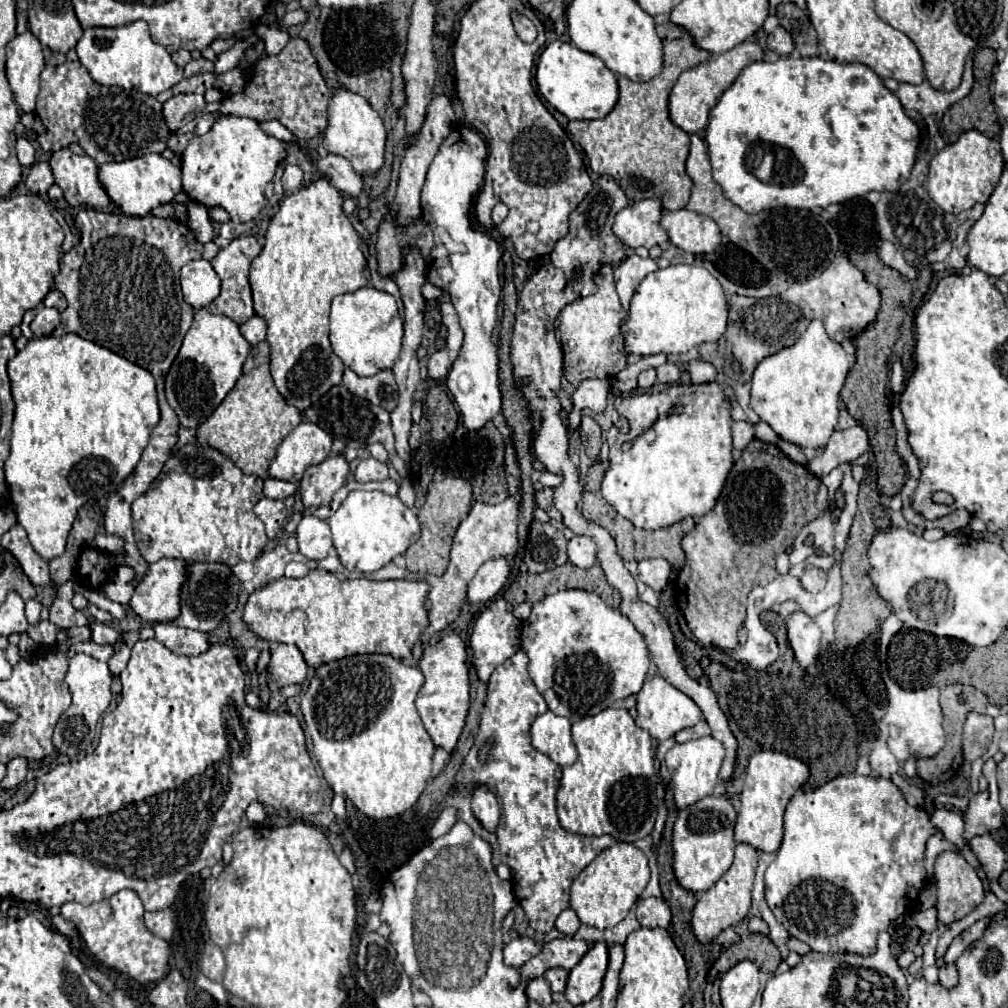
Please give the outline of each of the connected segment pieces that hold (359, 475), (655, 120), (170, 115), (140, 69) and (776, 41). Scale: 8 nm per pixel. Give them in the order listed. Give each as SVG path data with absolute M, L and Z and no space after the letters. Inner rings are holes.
M365 458L359 462L355 468L355 480L357 482L377 482L377 480L387 480L387 464L375 460L375 458Z
M673 22L657 24L657 36L663 42L663 70L649 82L633 82L619 78L619 100L615 108L599 120L569 122L567 130L583 148L595 174L613 176L629 200L639 196L659 196L665 210L681 210L691 194L691 180L685 174L689 152L689 134L673 126L669 120L667 98L679 74L709 60L709 54L693 44L693 38ZM677 148L677 150L671 150ZM655 176L655 178L651 178Z
M183 93L169 98L163 104L163 116L171 132L177 132L181 126L195 118L195 113L206 107L204 96L195 93Z
M143 20L119 28L87 28L75 50L79 50L79 60L93 80L105 86L121 86L125 90L135 88L137 92L157 96L185 78L183 68L171 60L171 54L151 40L149 26Z
M777 26L777 28L767 36L767 46L769 46L769 50L777 52L779 56L787 56L787 54L791 54L791 52L795 50L795 44L793 44L791 34L789 34L785 28L781 28L781 26Z

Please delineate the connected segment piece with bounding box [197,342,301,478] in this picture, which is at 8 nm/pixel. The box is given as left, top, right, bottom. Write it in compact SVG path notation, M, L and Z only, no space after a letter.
M261 342L251 348L243 374L225 396L225 400L215 408L215 412L197 428L197 442L201 446L211 446L227 456L243 474L267 478L269 464L275 458L277 446L287 438L287 434L301 422L301 412L285 404L277 392L273 378L269 374L269 344Z

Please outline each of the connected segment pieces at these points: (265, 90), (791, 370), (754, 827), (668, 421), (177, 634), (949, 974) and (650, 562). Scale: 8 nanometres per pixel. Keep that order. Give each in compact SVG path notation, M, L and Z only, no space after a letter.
M293 38L279 54L259 60L255 64L255 74L247 82L245 90L233 96L225 96L219 110L221 114L247 116L257 122L275 118L283 126L287 126L299 140L309 140L325 130L329 102L331 90L321 78L307 42L301 38Z
M813 320L793 346L787 346L757 364L751 380L751 408L781 440L823 448L837 426L839 390L845 384L849 368L851 362L843 346L829 338L821 320Z
M755 752L749 758L749 766L745 772L743 792L741 792L741 808L737 812L735 824L735 842L749 844L761 852L777 852L783 840L783 812L791 796L805 784L809 778L809 768L783 752Z
M711 382L711 384L673 384L671 388L667 388L665 392L659 392L659 394L639 394L639 396L629 396L625 398L621 404L619 404L619 414L625 416L629 420L629 434L627 436L609 436L607 442L609 442L609 470L605 472L603 476L603 484L601 484L601 494L603 498L627 520L631 520L637 528L651 528L651 530L657 530L657 528L667 528L675 522L681 522L683 518L687 516L705 516L705 512L709 512L713 508L713 504L717 502L717 496L721 494L721 488L727 480L727 474L733 466L733 456L731 456L731 412L729 412L729 406L725 402L725 396L723 396L723 390L719 384Z
M159 622L153 626L153 630L155 630L155 640L159 640L165 648L169 648L175 654L195 656L205 652L205 648L209 646L209 640L203 632L179 628L173 626L171 622Z
M945 964L943 968L939 968L939 982L945 988L953 988L957 984L957 968L955 968L955 964Z
M645 558L639 562L639 580L647 586L651 586L655 592L661 592L665 584L669 582L671 574L671 564L661 558Z

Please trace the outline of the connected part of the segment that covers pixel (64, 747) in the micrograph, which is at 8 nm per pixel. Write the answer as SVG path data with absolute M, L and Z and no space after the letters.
M79 652L69 660L69 670L67 670L65 682L69 684L69 688L73 692L73 704L59 718L55 734L53 734L53 746L69 760L81 760L95 750L97 722L111 702L111 678L113 678L113 674L109 672L109 666L105 662L95 660L93 656Z

